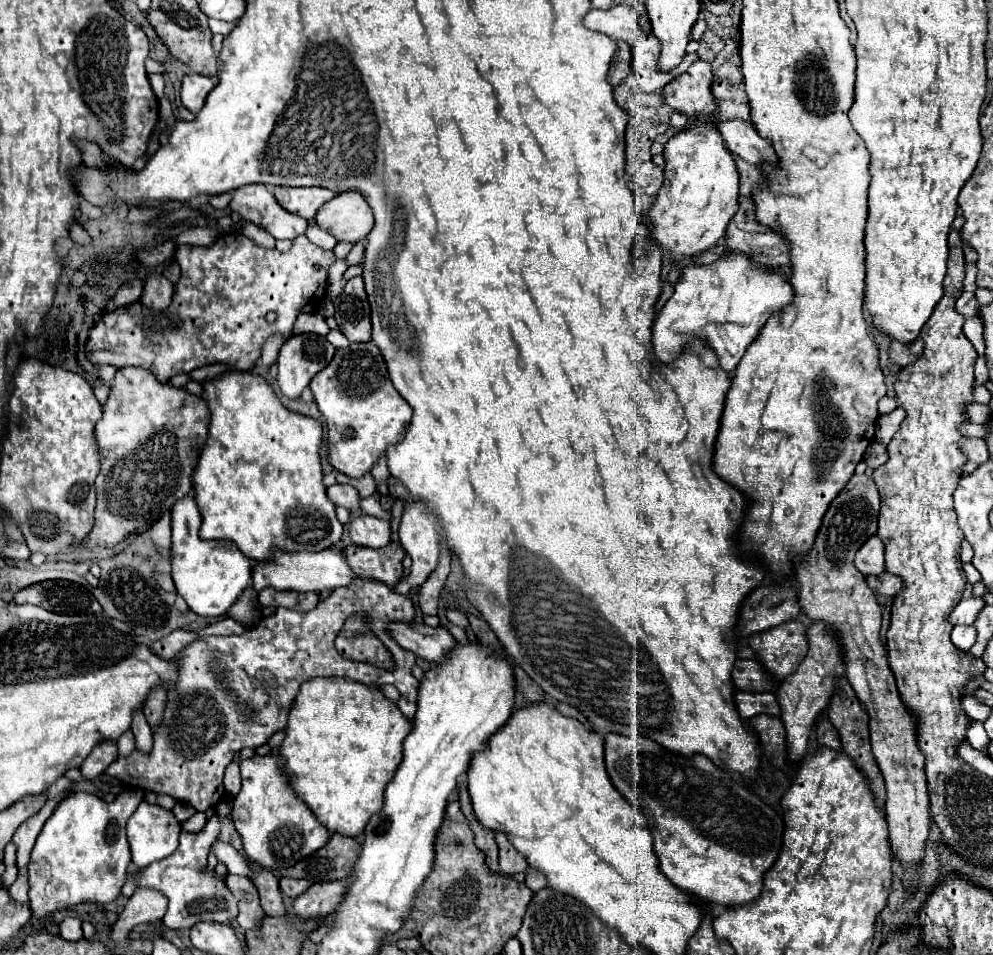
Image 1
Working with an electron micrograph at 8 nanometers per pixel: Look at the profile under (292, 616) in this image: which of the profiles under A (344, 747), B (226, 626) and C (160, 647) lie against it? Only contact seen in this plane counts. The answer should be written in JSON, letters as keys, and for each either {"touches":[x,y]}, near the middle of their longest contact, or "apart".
{"A":{"touches":[324,677]},"B":{"touches":[224,635]},"C":{"touches":[188,645]}}

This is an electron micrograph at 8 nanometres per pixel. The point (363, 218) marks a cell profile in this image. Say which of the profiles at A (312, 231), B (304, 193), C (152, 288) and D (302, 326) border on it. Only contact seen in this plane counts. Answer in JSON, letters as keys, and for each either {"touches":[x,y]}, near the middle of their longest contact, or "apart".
{"A":{"touches":[325,230]},"B":{"touches":[324,204]},"C":"apart","D":"apart"}

